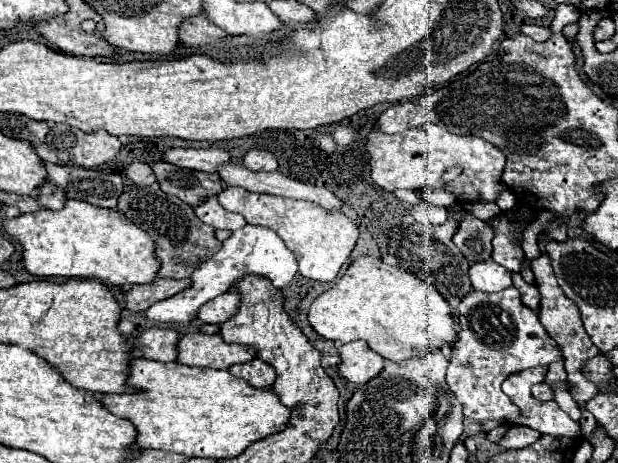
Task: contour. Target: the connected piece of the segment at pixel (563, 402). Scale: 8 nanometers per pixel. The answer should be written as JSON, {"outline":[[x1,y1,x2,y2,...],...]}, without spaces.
{"outline":[[560,390,560,392,556,392,556,404,568,414,568,416,572,416,572,420,580,420,580,406,574,402,574,398,566,392,566,390]]}

